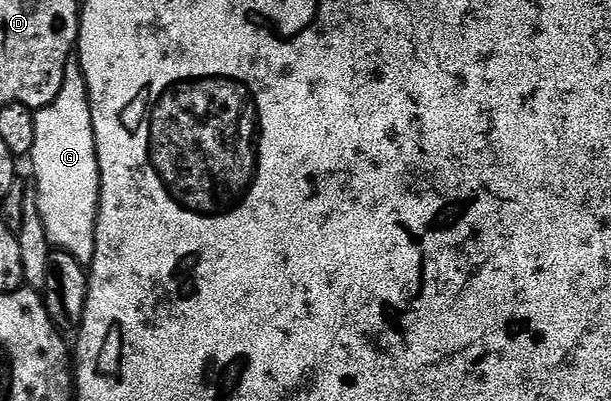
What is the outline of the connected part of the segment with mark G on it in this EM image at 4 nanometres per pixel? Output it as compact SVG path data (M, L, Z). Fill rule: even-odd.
M77 64L67 65L60 95L56 95L51 105L35 112L34 122L36 143L28 161L34 164L38 214L44 223L44 231L55 250L72 255L82 265L89 266L96 251L98 200L102 184L86 76Z

